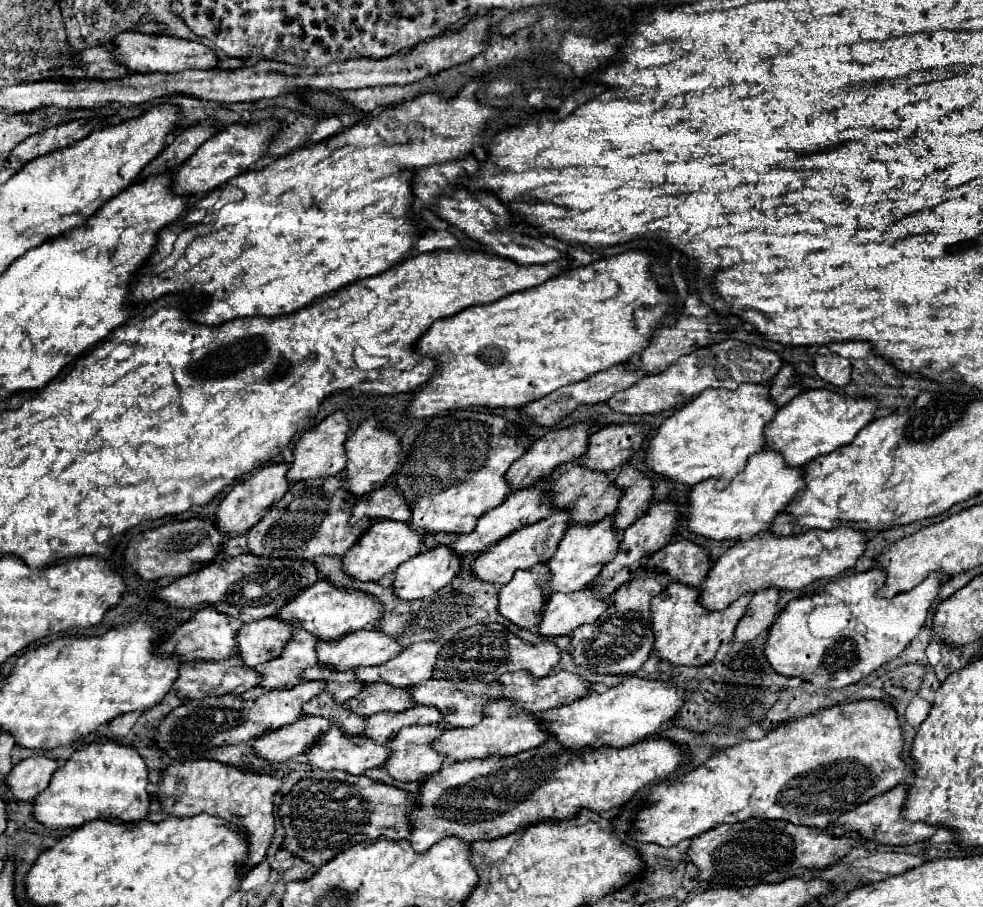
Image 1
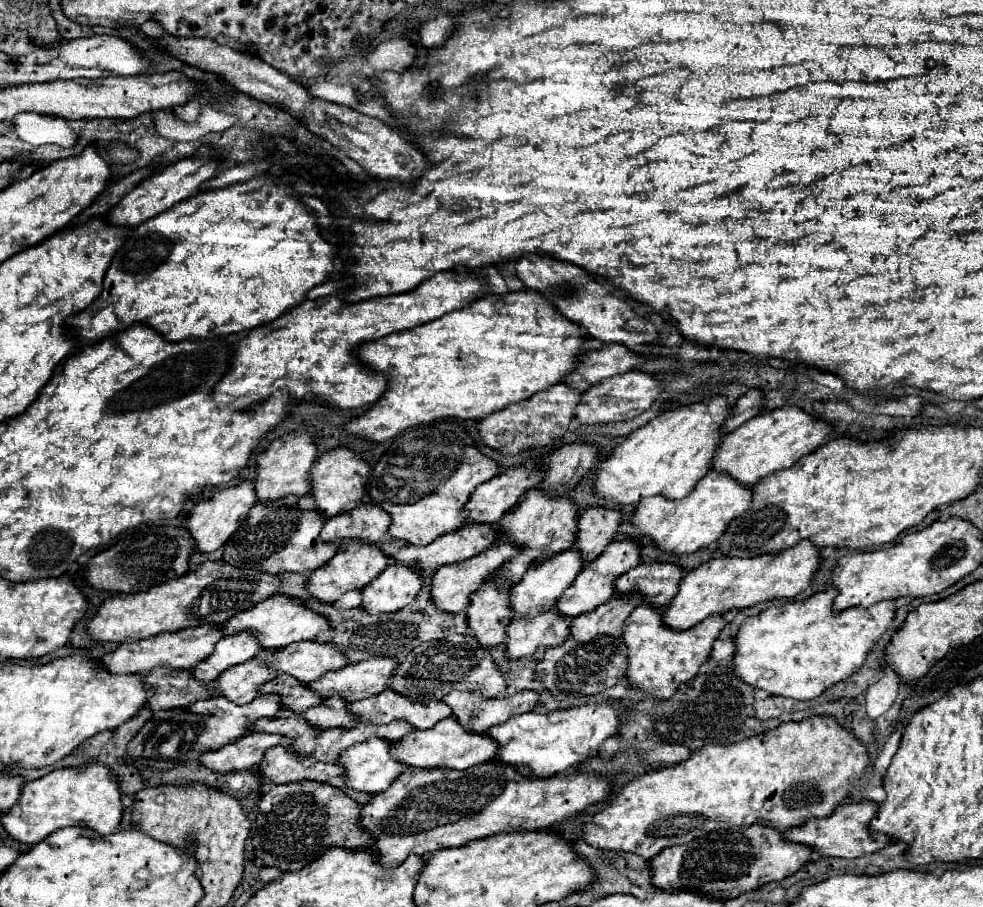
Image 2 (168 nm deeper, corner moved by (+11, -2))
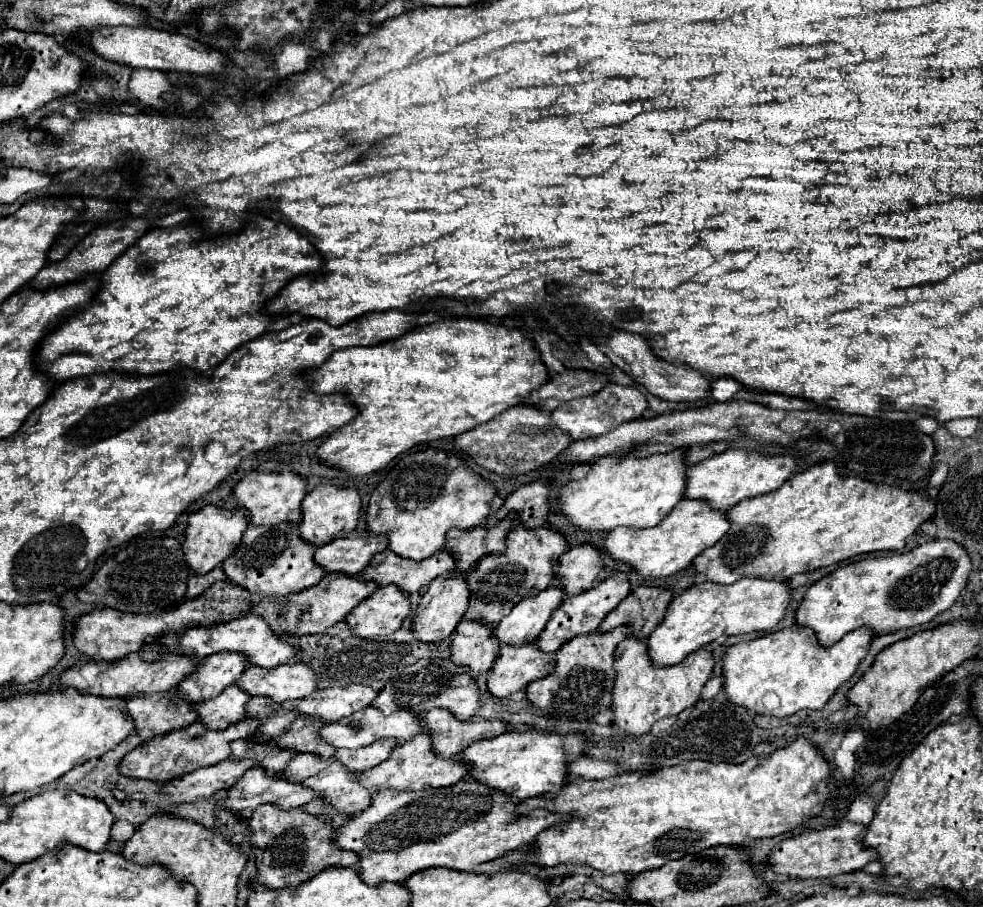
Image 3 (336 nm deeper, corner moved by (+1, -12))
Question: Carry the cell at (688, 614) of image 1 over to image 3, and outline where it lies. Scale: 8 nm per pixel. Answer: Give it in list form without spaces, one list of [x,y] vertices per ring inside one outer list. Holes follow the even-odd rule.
[[[625,637],[615,651],[615,671],[617,679],[613,685],[613,723],[619,727],[617,733],[627,735],[643,735],[651,729],[653,723],[657,723],[663,717],[679,715],[683,709],[691,707],[701,697],[703,685],[709,681],[713,671],[715,659],[713,653],[705,647],[697,649],[695,653],[687,655],[683,663],[679,665],[655,665],[651,661],[649,649],[645,641],[639,641],[637,637]]]

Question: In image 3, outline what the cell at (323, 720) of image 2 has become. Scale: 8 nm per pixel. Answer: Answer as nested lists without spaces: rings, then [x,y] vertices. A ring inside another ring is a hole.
[[[297,717],[289,733],[283,737],[275,737],[273,743],[279,747],[291,747],[299,753],[317,753],[321,757],[333,757],[335,749],[325,741],[319,741],[319,729],[323,729],[323,721],[307,721],[307,717]]]

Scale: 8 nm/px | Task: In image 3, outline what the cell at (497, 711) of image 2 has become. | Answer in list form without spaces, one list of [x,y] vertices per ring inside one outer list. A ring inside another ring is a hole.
[[[431,709],[419,717],[429,727],[429,733],[433,735],[435,753],[441,757],[453,757],[475,741],[491,739],[495,735],[511,731],[511,725],[505,721],[499,719],[459,721],[453,713],[447,713],[447,709]]]

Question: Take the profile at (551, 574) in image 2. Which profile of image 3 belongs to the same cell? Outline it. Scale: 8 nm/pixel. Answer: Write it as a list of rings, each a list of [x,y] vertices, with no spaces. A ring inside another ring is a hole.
[[[549,587],[535,597],[527,597],[511,609],[507,617],[495,627],[495,637],[501,643],[523,645],[535,641],[539,633],[545,629],[551,613],[563,603],[567,593],[559,587]]]

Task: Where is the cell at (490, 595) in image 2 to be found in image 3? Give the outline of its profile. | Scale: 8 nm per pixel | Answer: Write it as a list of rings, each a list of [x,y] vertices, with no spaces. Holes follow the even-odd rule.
[[[461,621],[451,641],[451,659],[457,665],[467,665],[477,677],[489,671],[499,653],[499,641],[495,641],[493,625],[479,625],[479,621]]]

